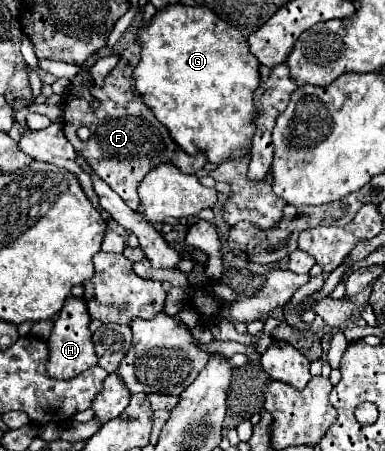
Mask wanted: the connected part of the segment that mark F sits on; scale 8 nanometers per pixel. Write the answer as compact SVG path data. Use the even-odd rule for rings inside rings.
M134 43L120 55L118 65L106 75L104 89L92 89L92 97L100 101L100 107L94 109L88 101L64 95L64 135L74 145L74 149L88 161L92 171L116 191L130 209L138 209L138 183L142 177L156 167L158 163L174 163L182 173L196 173L206 165L204 155L188 155L184 153L170 137L166 127L154 117L154 113L140 101L132 87L132 73L140 61L140 45ZM80 127L90 129L90 137L80 141L76 131Z

